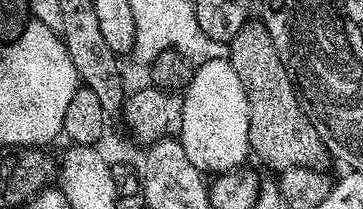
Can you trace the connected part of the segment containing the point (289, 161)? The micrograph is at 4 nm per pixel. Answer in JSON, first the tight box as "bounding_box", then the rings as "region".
{"bounding_box":[229,19,327,174],"region":[[[265,19],[247,20],[240,28],[240,34],[236,34],[229,45],[230,65],[232,70],[236,70],[240,82],[244,82],[244,94],[248,94],[248,138],[251,153],[255,157],[258,155],[268,167],[275,168],[275,173],[278,174],[285,172],[287,168],[321,169],[326,160],[327,148],[323,133],[316,130],[303,110],[298,90],[280,62],[280,54],[268,34]]]}

